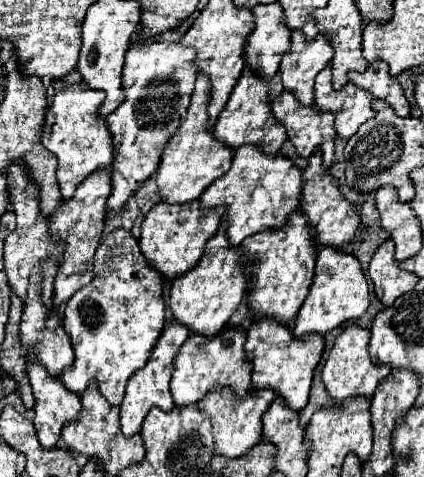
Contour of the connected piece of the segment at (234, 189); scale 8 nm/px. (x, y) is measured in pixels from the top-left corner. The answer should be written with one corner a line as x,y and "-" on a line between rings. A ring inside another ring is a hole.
247,144
235,150
229,172
205,188
205,192
199,196
199,204
201,212
225,206
221,224
227,224
229,244
237,248
251,234
283,228
285,222
289,222
291,212
299,208
301,184
301,170
293,166
291,160
283,158
281,154
263,154
259,148

